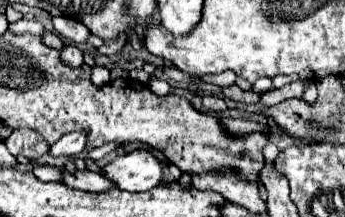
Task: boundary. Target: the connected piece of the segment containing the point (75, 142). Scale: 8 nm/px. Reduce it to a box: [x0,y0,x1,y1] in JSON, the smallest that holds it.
[50,131,86,157]

